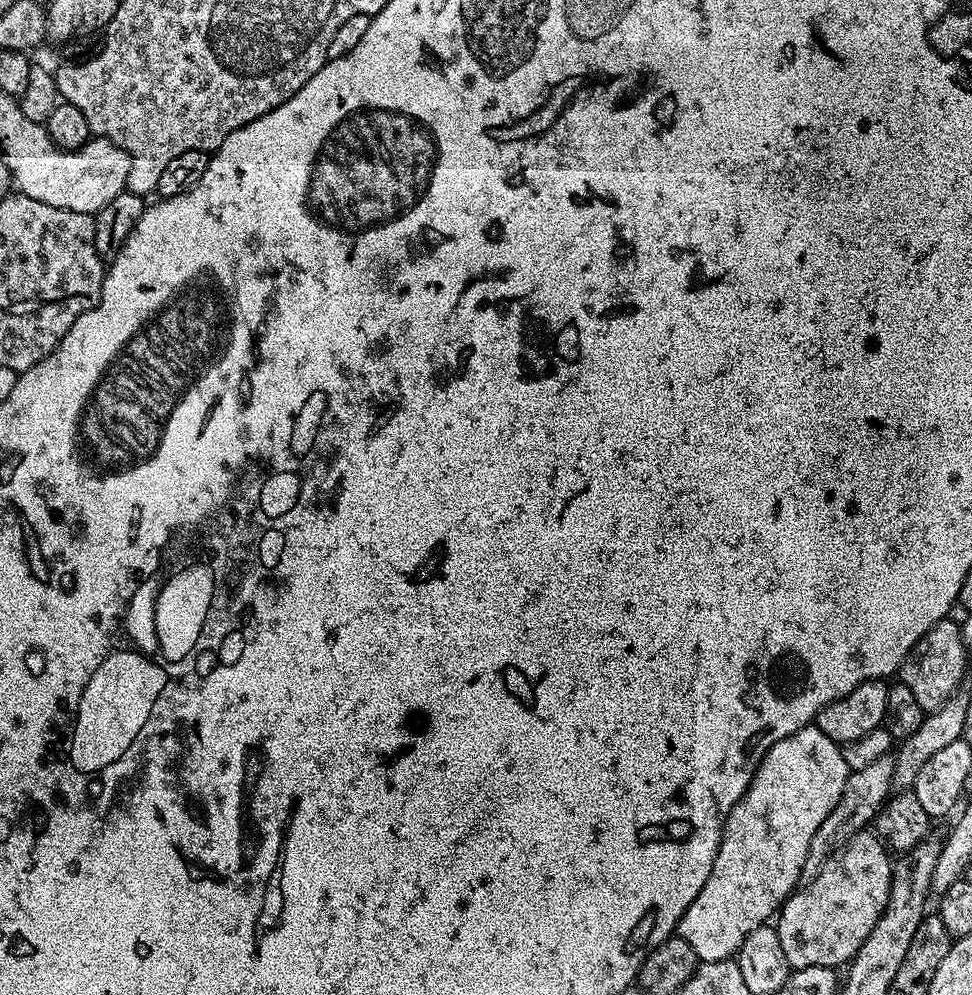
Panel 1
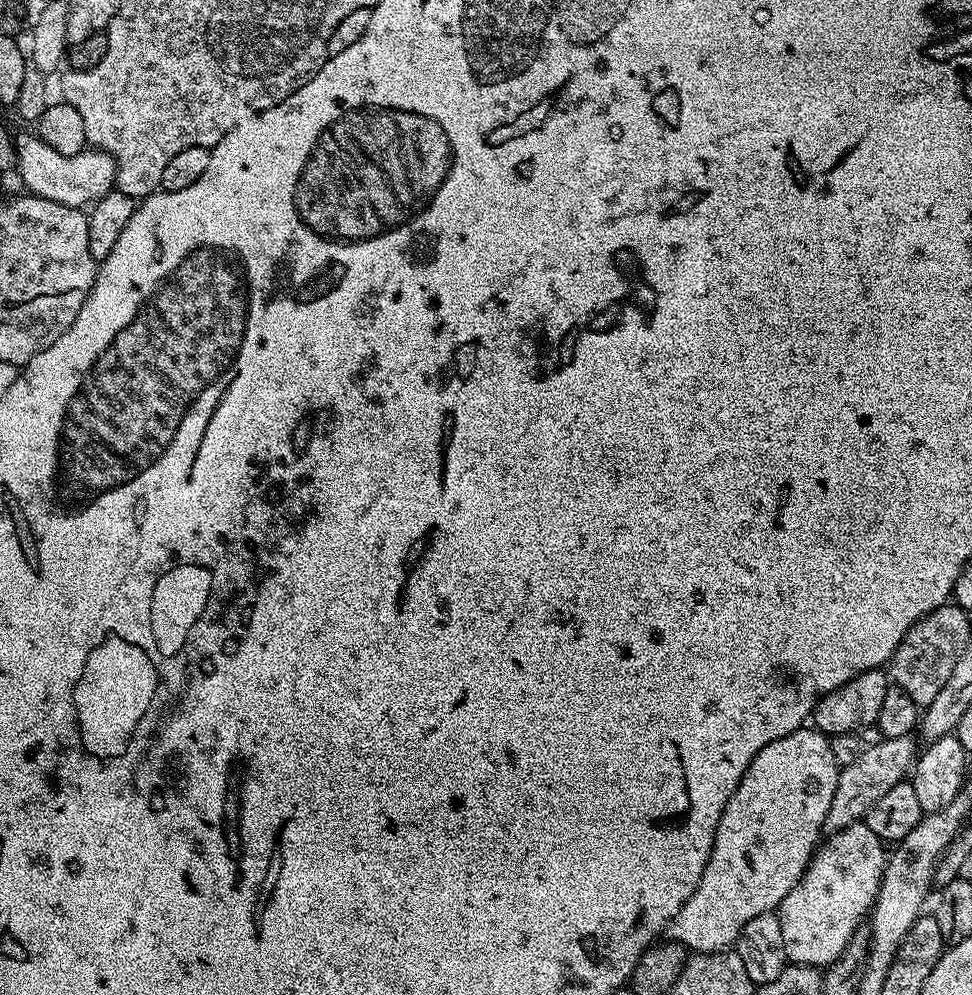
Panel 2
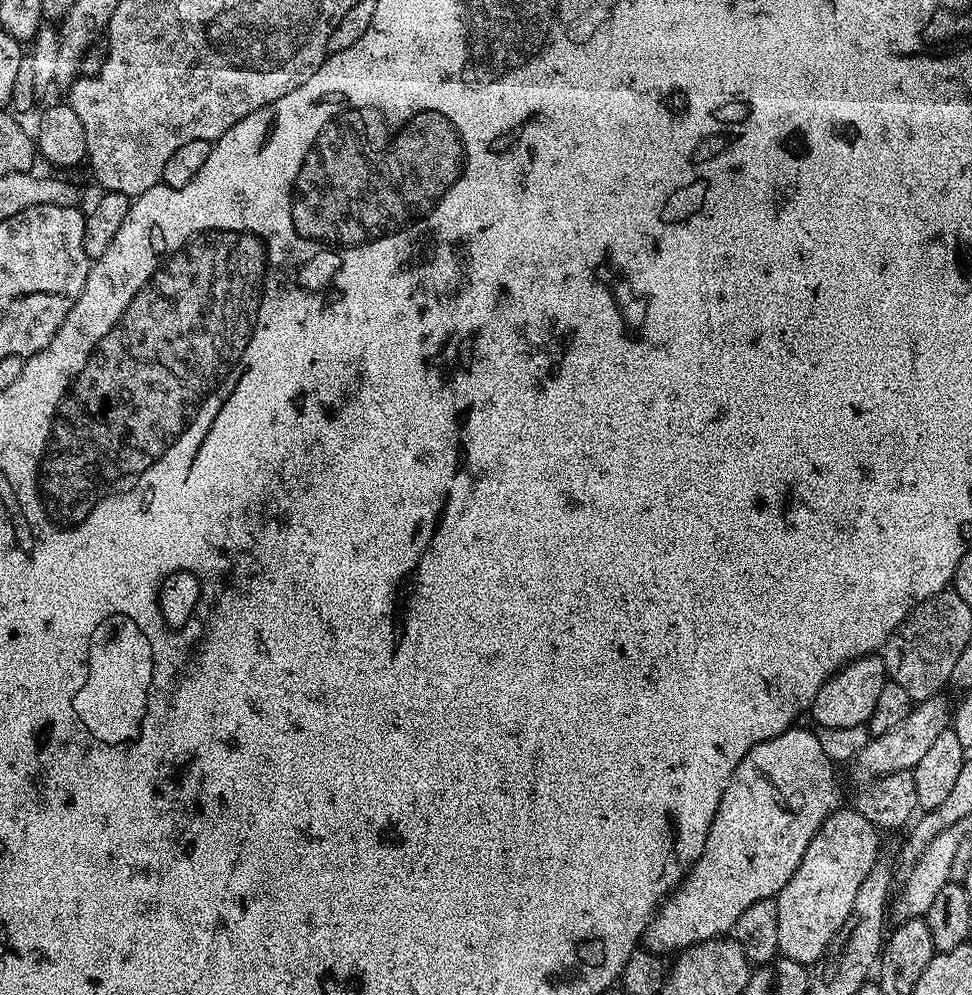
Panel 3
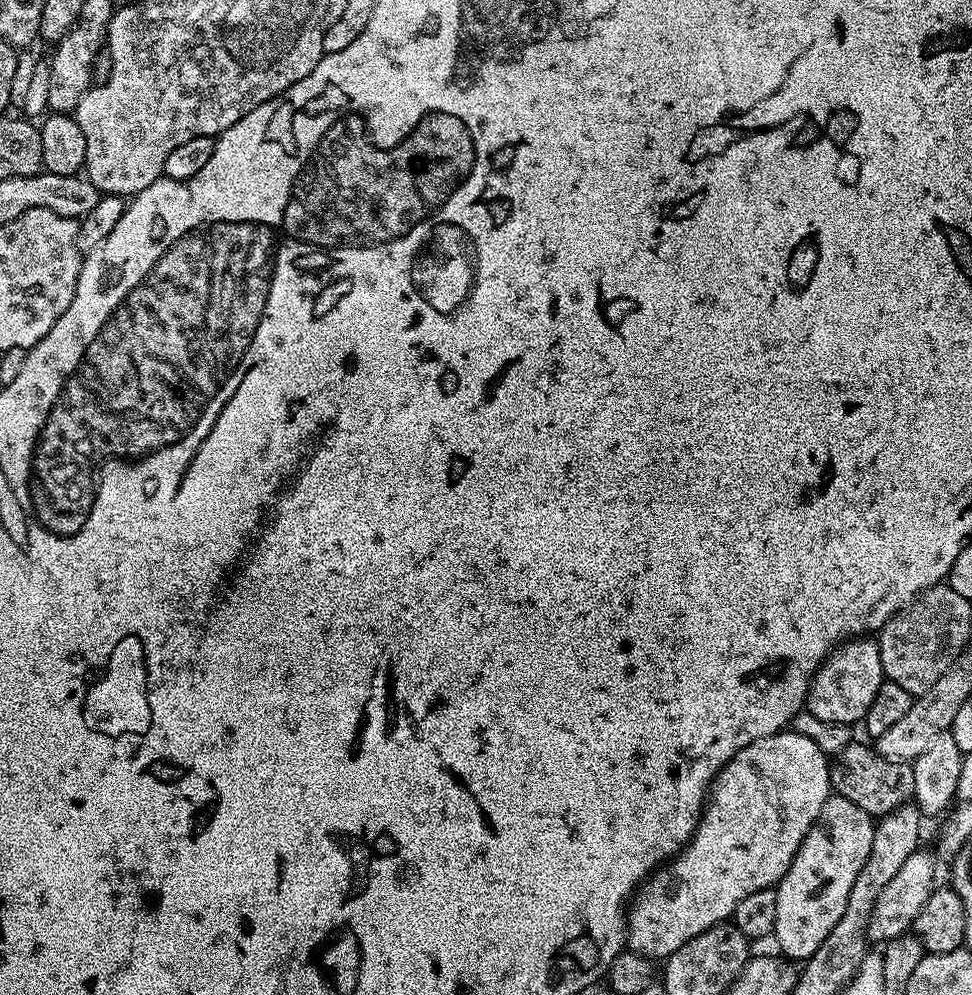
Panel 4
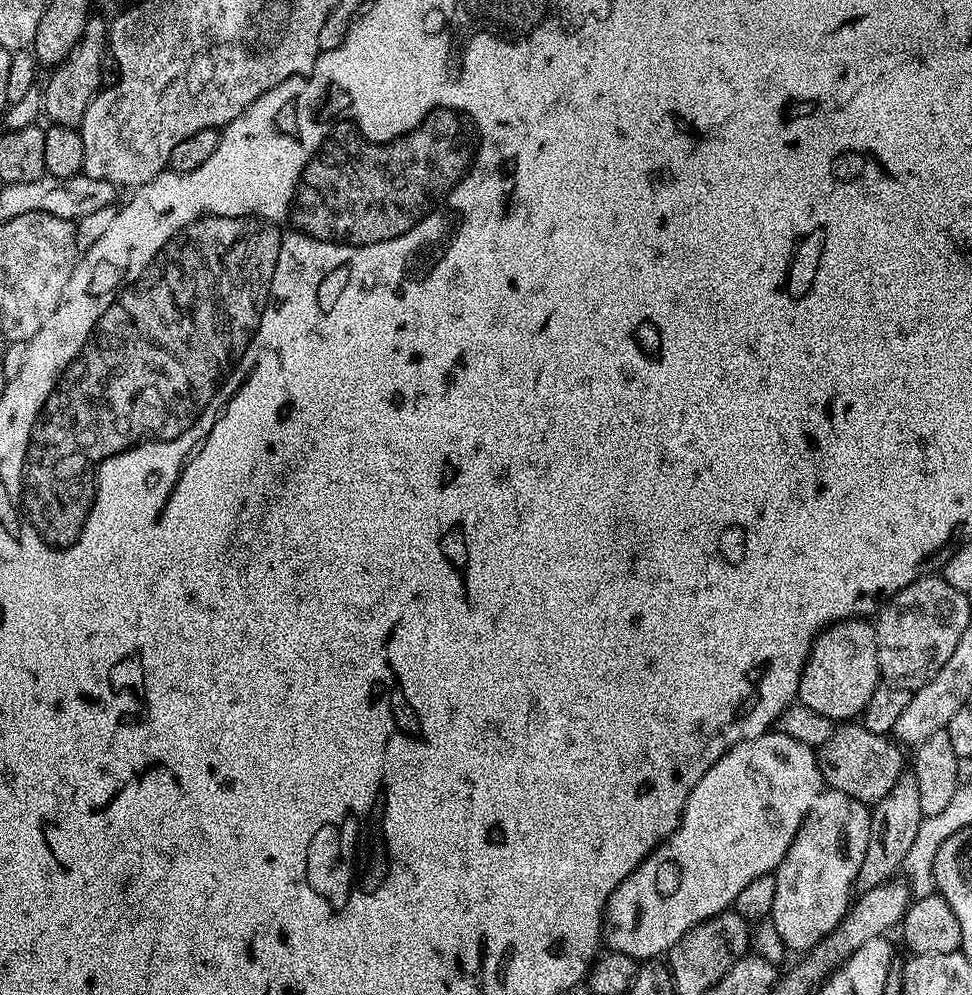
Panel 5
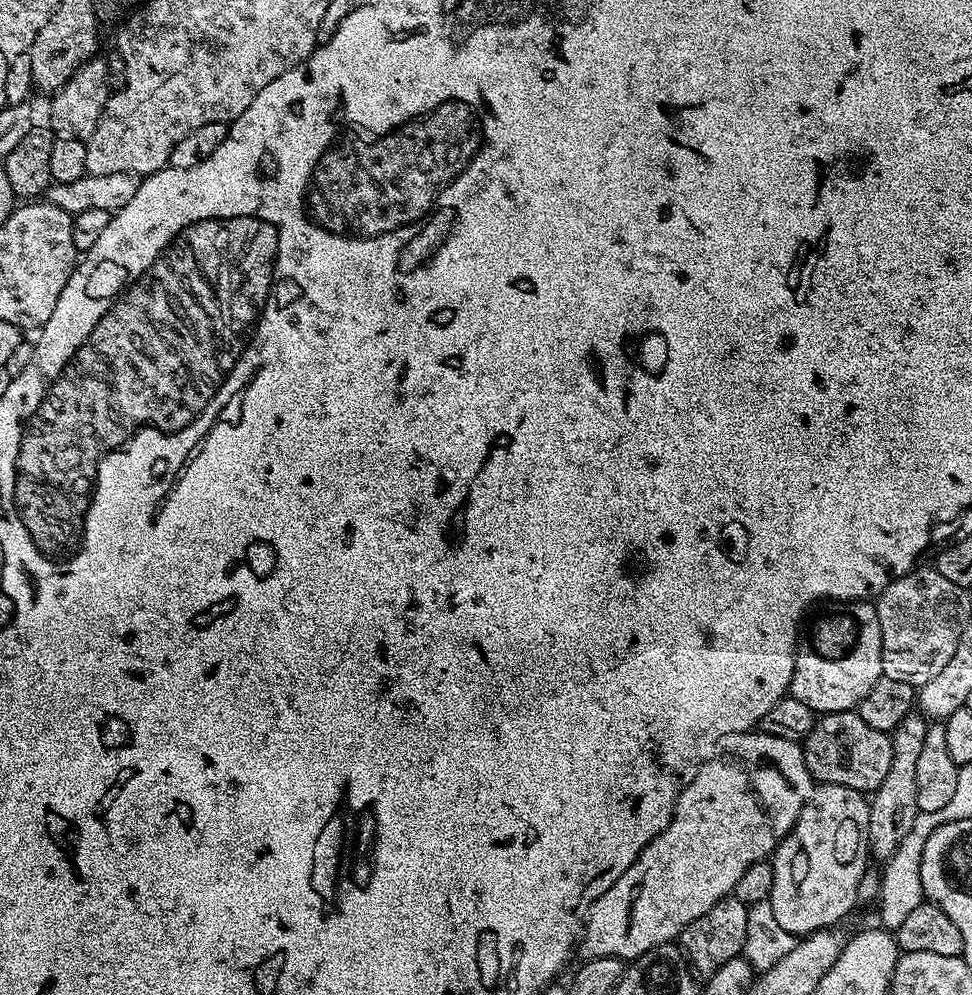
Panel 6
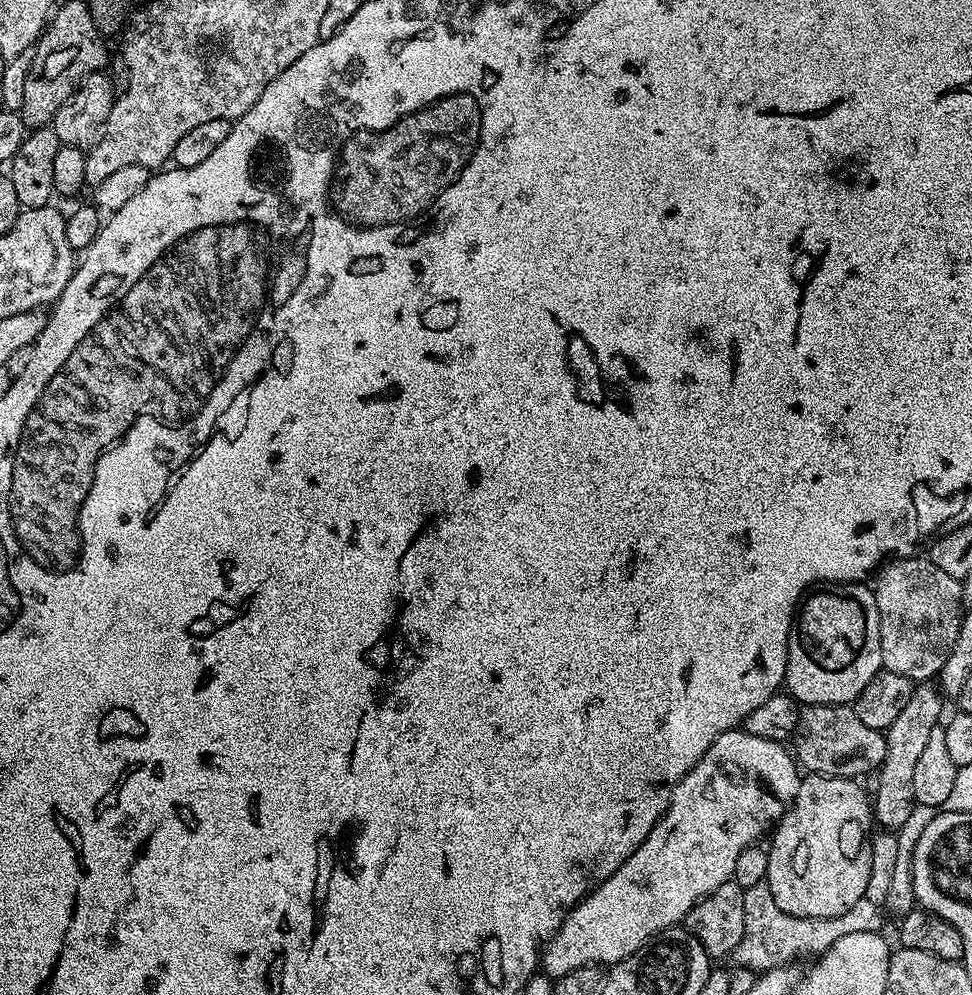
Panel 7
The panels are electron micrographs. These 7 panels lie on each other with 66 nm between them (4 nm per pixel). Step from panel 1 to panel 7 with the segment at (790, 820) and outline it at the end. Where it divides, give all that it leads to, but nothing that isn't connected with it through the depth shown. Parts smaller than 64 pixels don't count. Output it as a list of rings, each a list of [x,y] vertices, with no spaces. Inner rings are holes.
[[[743,730],[719,736],[710,750],[706,750],[700,761],[678,782],[672,791],[670,806],[654,830],[650,830],[642,846],[638,846],[638,850],[634,850],[634,854],[630,854],[630,858],[626,858],[626,862],[622,862],[606,882],[599,884],[569,910],[560,929],[543,945],[543,971],[555,978],[587,964],[611,966],[622,962],[653,936],[667,928],[677,927],[701,898],[731,880],[742,850],[757,843],[764,831],[767,833],[780,821],[798,794],[802,772],[793,753],[786,749],[784,744],[754,738],[754,734]]]

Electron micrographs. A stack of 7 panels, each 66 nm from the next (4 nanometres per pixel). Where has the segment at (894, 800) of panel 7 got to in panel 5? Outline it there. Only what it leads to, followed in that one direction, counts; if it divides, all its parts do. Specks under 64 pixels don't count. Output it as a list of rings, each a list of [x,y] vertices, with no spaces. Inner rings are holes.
[[[911,774],[900,776],[894,790],[890,790],[886,798],[876,803],[871,813],[870,842],[866,842],[866,855],[862,858],[862,866],[858,866],[856,875],[855,887],[861,893],[874,890],[874,886],[889,883],[903,869],[906,854],[910,846],[914,846],[918,826],[924,819],[922,806],[918,802],[918,782],[915,776]]]

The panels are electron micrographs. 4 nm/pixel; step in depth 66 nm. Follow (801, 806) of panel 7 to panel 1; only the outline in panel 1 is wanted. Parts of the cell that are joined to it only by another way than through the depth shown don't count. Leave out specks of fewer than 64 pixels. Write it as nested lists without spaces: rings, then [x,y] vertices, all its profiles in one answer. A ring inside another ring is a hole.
[[[865,830],[854,834],[852,840],[847,840],[812,880],[797,887],[796,891],[780,905],[780,911],[774,920],[774,927],[778,939],[782,942],[782,950],[786,954],[789,969],[795,970],[806,966],[839,969],[847,965],[862,946],[862,942],[866,942],[870,930],[874,930],[874,924],[878,922],[882,910],[886,910],[886,902],[890,898],[893,867],[893,857],[884,841],[875,831]]]

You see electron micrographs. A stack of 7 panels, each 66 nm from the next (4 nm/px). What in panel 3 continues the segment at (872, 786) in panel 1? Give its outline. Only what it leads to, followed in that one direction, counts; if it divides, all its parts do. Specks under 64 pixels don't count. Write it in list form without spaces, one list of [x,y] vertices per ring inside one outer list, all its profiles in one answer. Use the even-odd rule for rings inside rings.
[[[943,695],[931,696],[929,700],[919,701],[906,716],[905,721],[894,730],[886,730],[886,734],[872,736],[868,744],[861,750],[858,765],[864,772],[869,772],[869,777],[879,778],[889,776],[895,772],[911,772],[922,762],[929,747],[938,738],[938,734],[949,731],[950,704],[944,701]]]

